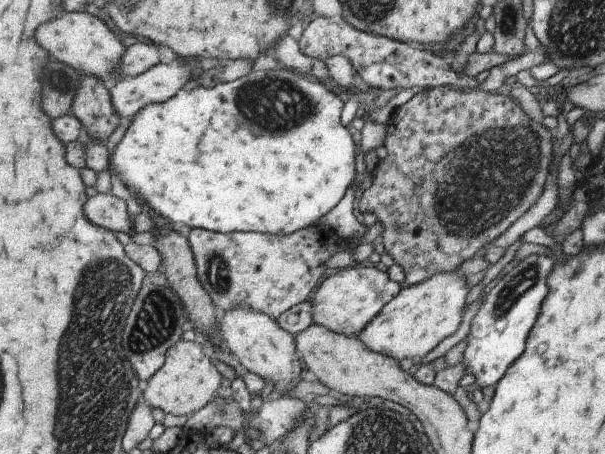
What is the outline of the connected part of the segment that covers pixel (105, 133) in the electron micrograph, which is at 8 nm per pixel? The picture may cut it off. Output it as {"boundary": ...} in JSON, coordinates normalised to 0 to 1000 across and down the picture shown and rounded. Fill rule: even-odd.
{"boundary":[[[137,167],[136,192],[129,200],[119,249],[129,256],[140,291],[159,311],[177,313],[202,271],[182,192],[155,167]]]}

